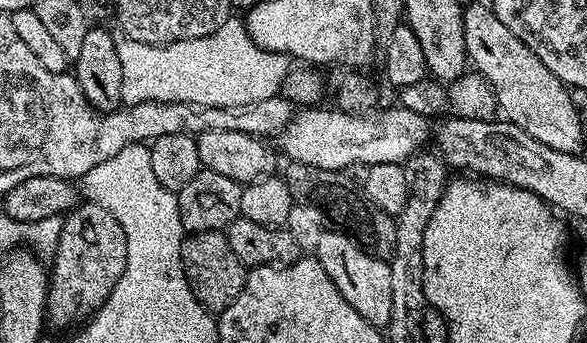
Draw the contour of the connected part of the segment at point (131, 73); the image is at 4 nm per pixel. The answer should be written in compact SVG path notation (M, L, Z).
M238 17L227 18L225 24L209 36L164 46L141 44L122 32L116 33L124 103L192 102L210 106L252 106L255 102L276 97L287 76L288 55L262 50L249 36L246 21Z

